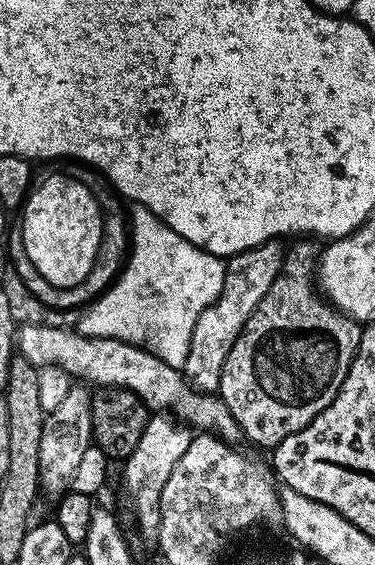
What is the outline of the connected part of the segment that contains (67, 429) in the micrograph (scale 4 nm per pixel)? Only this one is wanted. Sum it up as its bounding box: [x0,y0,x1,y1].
[40,386,92,497]

